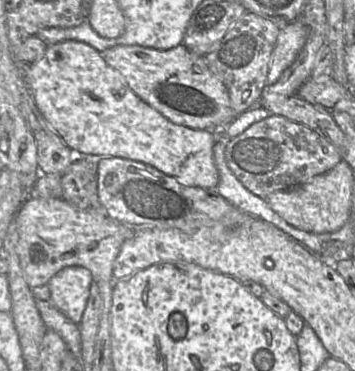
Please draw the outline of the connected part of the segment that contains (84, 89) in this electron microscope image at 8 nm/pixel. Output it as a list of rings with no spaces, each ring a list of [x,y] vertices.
[[[65,40],[48,45],[38,62],[27,65],[25,78],[39,111],[77,157],[130,159],[150,165],[186,186],[217,187],[219,172],[214,162],[213,147],[218,135],[212,130],[192,129],[171,122],[136,95],[124,76],[109,66],[101,53],[89,44]]]

